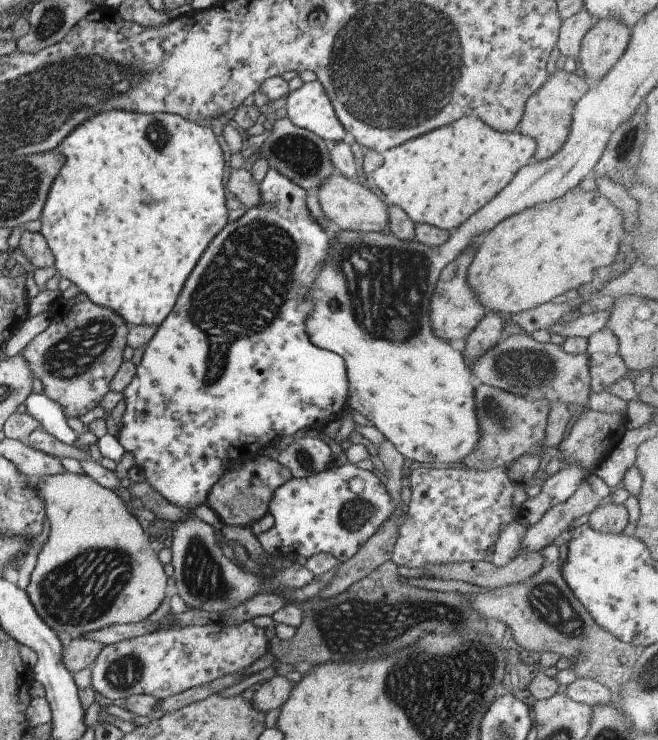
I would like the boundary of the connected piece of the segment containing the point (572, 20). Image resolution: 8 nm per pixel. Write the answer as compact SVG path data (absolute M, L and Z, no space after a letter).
M583 8L573 16L563 19L556 36L556 48L566 59L577 59L581 39L593 26L592 16Z

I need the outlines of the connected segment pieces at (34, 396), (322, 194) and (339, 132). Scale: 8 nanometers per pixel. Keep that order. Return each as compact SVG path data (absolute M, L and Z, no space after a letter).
M30 392L23 402L25 410L34 418L40 427L51 433L57 440L71 445L76 439L76 433L67 425L62 408L53 402L45 393Z
M334 171L316 188L315 195L324 214L323 218L336 224L340 230L382 232L387 227L387 205L353 178Z
M319 81L303 83L286 95L285 114L294 125L332 143L348 140Z

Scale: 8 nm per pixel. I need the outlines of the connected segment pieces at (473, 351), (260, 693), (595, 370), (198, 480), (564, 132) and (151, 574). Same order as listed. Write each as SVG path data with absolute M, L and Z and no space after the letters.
M484 313L479 324L470 332L465 341L462 357L467 368L480 356L483 356L491 347L501 339L502 321L505 317Z
M273 676L252 691L248 699L256 711L266 713L269 710L277 710L285 702L291 687L292 684L284 677Z
M609 328L601 329L599 332L587 337L588 345L584 355L589 365L590 390L593 393L607 391L606 388L611 386L619 379L627 378L627 368L618 353L618 344L616 336Z
M269 167L263 180L258 184L258 189L259 202L255 206L246 208L237 220L223 226L209 241L189 276L184 280L169 314L146 342L132 380L120 393L123 395L125 412L123 425L119 435L116 436L119 444L124 452L133 454L135 466L145 472L145 481L167 502L178 506L181 510L195 508L206 502L209 489L222 476L221 465L261 456L269 442L278 442L283 436L291 435L301 428L321 429L347 406L344 360L334 352L319 350L319 347L311 344L303 326L303 320L309 312L309 304L303 300L305 288L313 282L323 258L326 257L329 239L305 205L306 190L295 184L292 178L288 179Z
M557 70L526 100L519 130L536 142L533 158L537 161L549 158L563 146L570 129L575 103L588 91L590 84L579 71Z
M61 471L29 480L36 485L36 494L44 505L43 514L49 522L49 534L37 553L35 566L24 589L39 618L55 633L65 632L71 637L113 624L145 620L165 598L167 578L156 557L156 545L149 542L126 504L85 473Z

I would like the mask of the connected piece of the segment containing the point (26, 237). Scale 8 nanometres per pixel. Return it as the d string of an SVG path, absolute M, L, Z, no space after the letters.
M23 230L18 241L19 260L27 267L43 268L54 266L54 256L49 250L47 241L38 233Z

